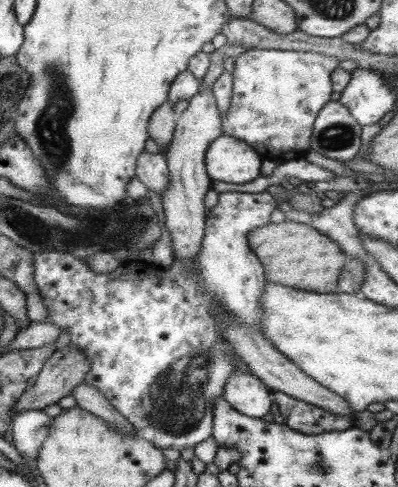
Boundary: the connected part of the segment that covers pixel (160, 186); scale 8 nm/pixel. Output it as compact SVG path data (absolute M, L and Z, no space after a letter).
M140 152L140 156L135 161L134 177L142 183L144 188L153 192L161 199L161 194L166 190L166 184L168 184L165 158L160 156L160 154Z

